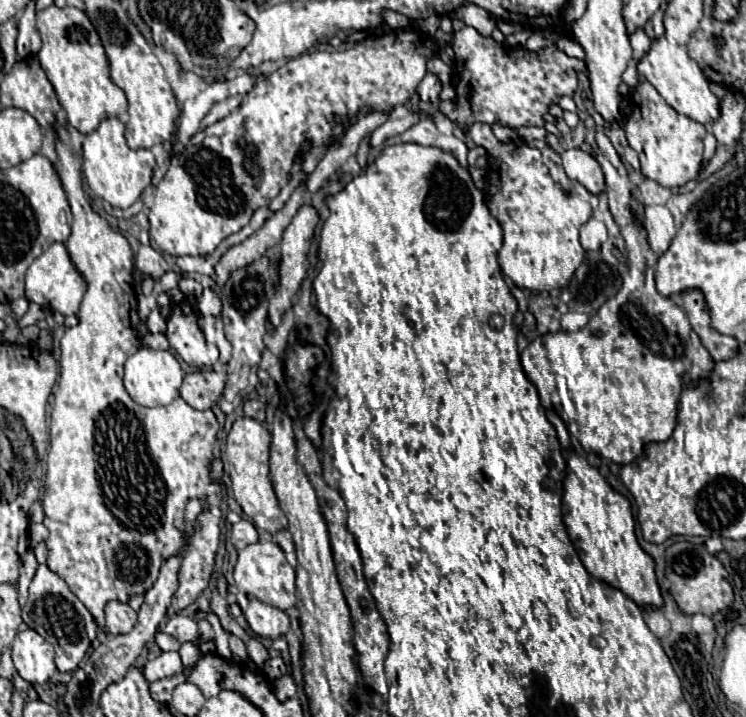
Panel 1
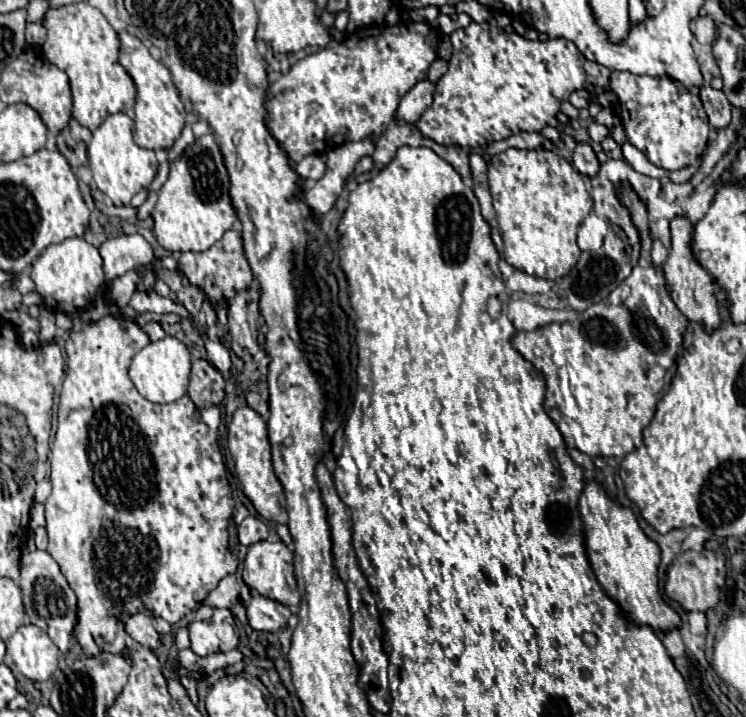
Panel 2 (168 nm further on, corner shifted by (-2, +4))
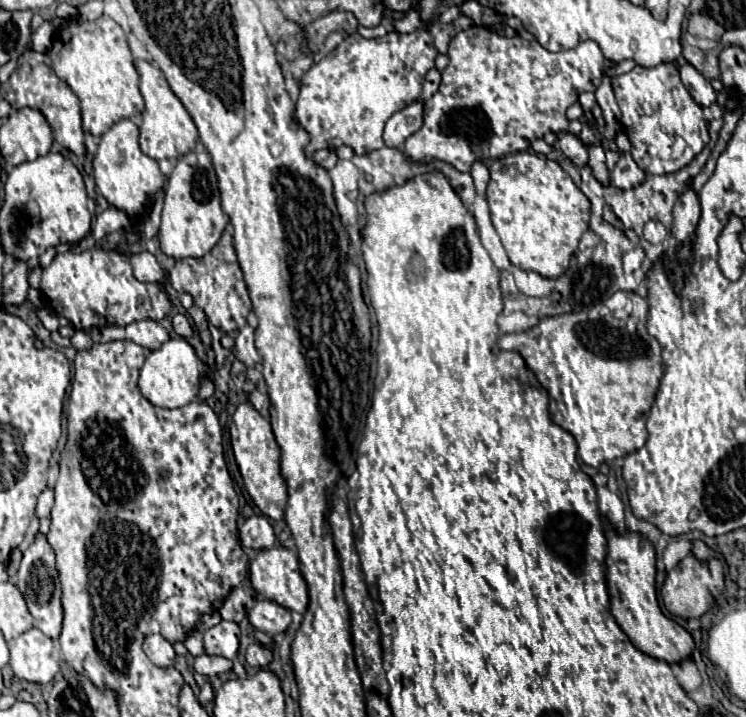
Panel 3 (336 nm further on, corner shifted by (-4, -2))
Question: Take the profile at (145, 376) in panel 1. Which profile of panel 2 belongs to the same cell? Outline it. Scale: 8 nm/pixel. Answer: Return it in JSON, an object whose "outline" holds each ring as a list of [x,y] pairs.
{"outline":[[[167,335],[161,341],[149,343],[133,357],[133,363],[129,367],[129,377],[145,399],[153,403],[173,403],[187,393],[189,371],[191,371],[191,353],[187,345],[181,343],[177,337]]]}

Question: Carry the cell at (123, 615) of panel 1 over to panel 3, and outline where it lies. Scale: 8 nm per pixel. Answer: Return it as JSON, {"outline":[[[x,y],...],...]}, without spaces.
{"outline":[[[147,635],[143,641],[143,651],[159,667],[171,667],[175,661],[173,645],[161,635]]]}

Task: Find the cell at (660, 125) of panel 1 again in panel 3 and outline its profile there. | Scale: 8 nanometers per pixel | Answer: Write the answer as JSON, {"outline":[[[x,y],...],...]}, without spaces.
{"outline":[[[657,65],[653,69],[635,67],[633,71],[611,79],[615,99],[623,113],[621,127],[631,141],[631,155],[639,169],[649,175],[667,175],[683,169],[709,143],[707,121],[701,107],[693,101],[679,79],[675,65]]]}

